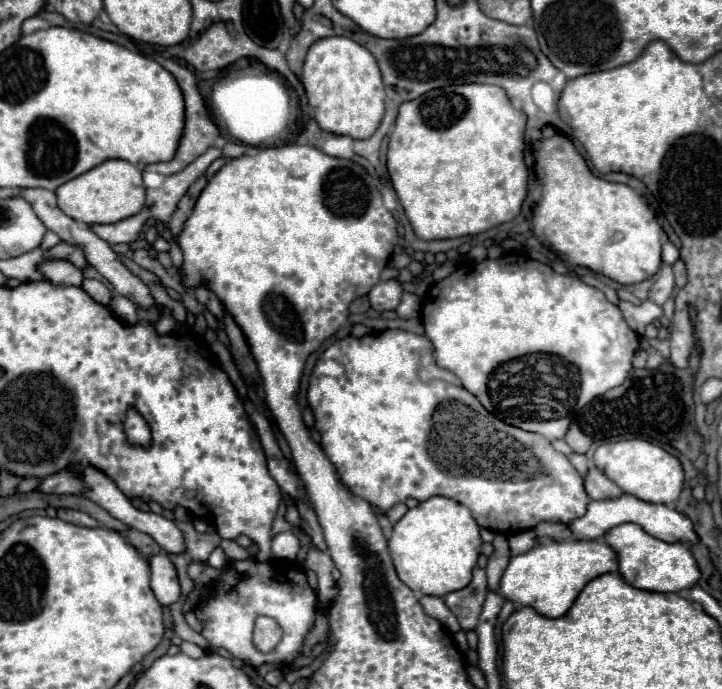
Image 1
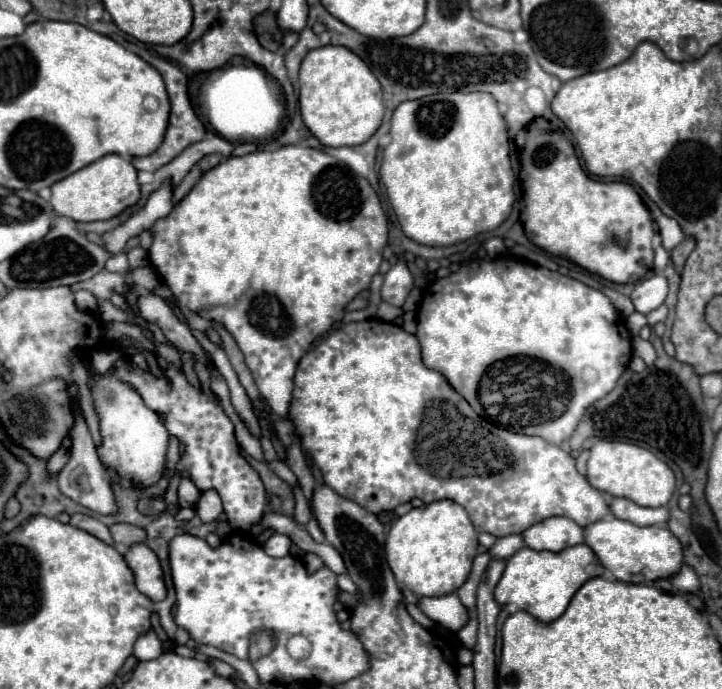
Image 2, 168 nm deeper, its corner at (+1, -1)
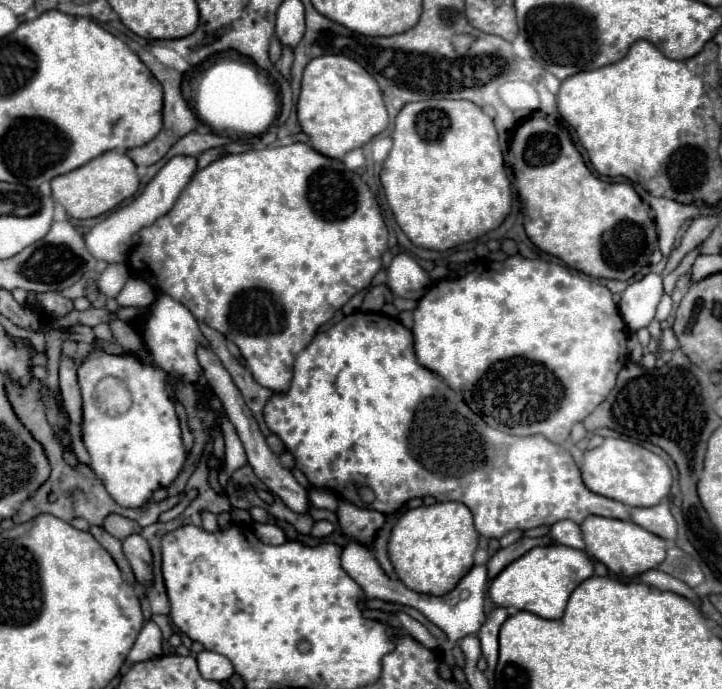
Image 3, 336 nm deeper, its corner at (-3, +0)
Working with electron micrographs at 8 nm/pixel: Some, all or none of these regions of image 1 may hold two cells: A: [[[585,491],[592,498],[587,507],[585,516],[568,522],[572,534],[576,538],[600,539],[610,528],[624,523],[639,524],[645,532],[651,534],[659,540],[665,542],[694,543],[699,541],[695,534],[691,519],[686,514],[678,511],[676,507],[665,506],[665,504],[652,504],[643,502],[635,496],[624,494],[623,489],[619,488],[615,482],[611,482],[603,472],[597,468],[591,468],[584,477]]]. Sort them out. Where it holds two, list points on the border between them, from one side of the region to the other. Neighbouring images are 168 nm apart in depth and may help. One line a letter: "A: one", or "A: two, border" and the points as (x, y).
A: two, border (623, 494), (614, 499), (592, 500)

